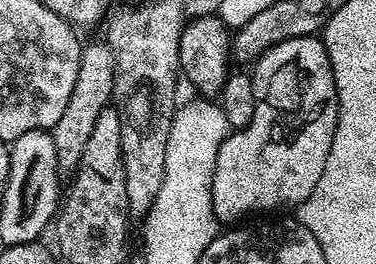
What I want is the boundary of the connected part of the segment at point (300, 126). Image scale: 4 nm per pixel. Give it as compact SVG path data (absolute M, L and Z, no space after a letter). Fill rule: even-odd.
M300 35L295 39L285 39L284 41L280 41L275 47L269 47L266 52L259 56L252 68L254 68L254 71L252 70L252 78L254 80L254 112L252 113L252 121L246 127L231 130L229 134L227 134L226 140L220 145L220 153L216 153L216 169L214 170L214 176L212 177L212 205L214 206L214 215L226 225L238 221L233 221L233 219L238 219L241 215L254 215L257 211L274 211L277 207L291 207L291 209L294 209L301 205L301 203L310 196L312 189L316 189L316 181L320 181L320 177L324 173L324 165L326 164L328 153L332 149L332 137L336 133L336 125L338 124L338 94L336 93L336 81L332 77L332 69L330 68L330 62L328 61L328 53L326 52L326 46L322 44L321 38L312 35Z

